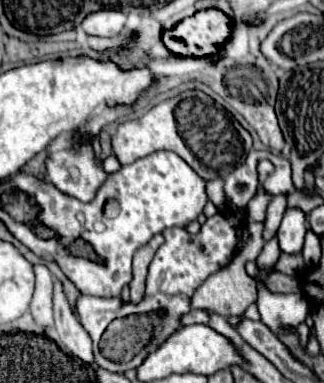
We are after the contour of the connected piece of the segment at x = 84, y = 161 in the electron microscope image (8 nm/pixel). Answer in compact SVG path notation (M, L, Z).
M70 145L48 153L46 177L62 193L88 203L96 197L100 185L104 185L108 173L98 165L92 145L80 145L80 149Z

